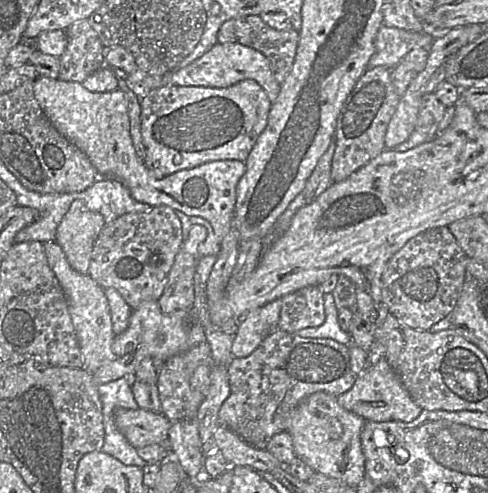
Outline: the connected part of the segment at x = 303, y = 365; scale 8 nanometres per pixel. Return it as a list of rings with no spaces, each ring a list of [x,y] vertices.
[[[275,329],[247,357],[232,358],[227,365],[230,394],[218,413],[218,425],[257,449],[266,449],[274,435],[288,429],[297,406],[316,392],[339,396],[348,391],[358,375],[350,368],[350,347],[328,338],[304,338]]]

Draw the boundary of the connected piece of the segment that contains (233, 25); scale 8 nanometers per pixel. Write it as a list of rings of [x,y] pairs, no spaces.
[[[248,15],[226,21],[218,32],[218,43],[239,43],[264,54],[271,65],[275,79],[283,83],[290,73],[299,42],[299,31],[294,28],[276,30],[267,25],[259,15]]]

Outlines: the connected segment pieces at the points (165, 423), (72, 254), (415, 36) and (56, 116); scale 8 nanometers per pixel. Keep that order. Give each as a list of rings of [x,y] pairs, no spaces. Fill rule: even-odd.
[[[118,408],[115,412],[115,423],[136,449],[165,443],[172,424],[161,413],[143,408]]]
[[[83,201],[72,202],[56,231],[55,241],[64,250],[73,269],[89,274],[93,247],[106,226],[104,217],[90,210]]]
[[[382,24],[375,40],[375,53],[368,68],[384,66],[392,69],[414,48],[429,48],[447,30],[424,27],[422,32],[407,31]]]
[[[39,76],[34,80],[34,96],[53,126],[88,156],[99,175],[120,181],[139,202],[156,207],[168,206],[187,216],[205,219],[211,228],[207,228],[208,235],[198,248],[198,256],[220,253],[223,238],[233,229],[237,185],[246,170],[244,161],[212,161],[158,177],[145,165],[145,156],[136,151],[127,97],[123,91],[92,92],[82,82]]]

